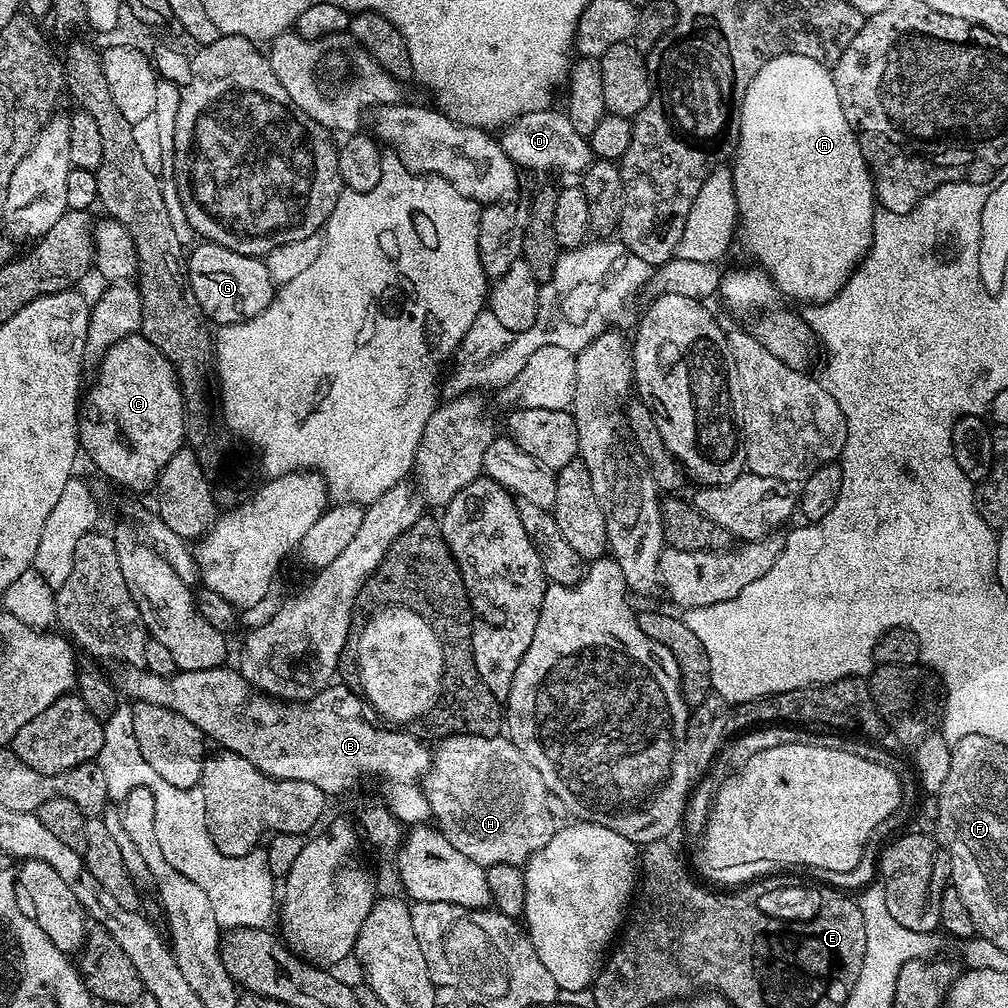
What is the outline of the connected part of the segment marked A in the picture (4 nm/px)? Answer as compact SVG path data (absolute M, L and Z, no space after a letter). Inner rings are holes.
M786 53L770 58L758 74L754 74L754 82L743 89L740 102L740 141L736 143L734 159L731 161L732 189L736 194L736 211L738 228L744 231L744 244L752 251L752 256L761 264L763 271L777 289L780 288L788 296L796 300L805 300L808 306L825 304L832 300L844 288L849 276L856 271L858 265L868 255L872 244L872 223L878 211L876 189L868 164L860 149L856 131L850 126L846 114L842 110L842 102L838 98L838 90L834 86L834 78L829 65L818 62L814 58L802 57L801 54Z

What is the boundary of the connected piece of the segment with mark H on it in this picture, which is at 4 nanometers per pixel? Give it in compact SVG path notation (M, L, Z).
M507 735L499 736L448 736L441 739L435 746L430 756L430 767L422 777L422 791L425 798L428 799L428 811L431 819L434 821L435 827L450 842L450 846L454 846L454 850L462 850L462 854L466 854L466 858L474 858L474 862L482 865L490 864L518 864L523 865L532 853L537 852L548 839L552 837L554 831L554 818L548 809L550 793L546 782L542 782L542 774L538 774L538 770L534 770L534 766L530 766L530 762L526 762L526 758L522 758L522 754L518 750L518 746L514 746Z

